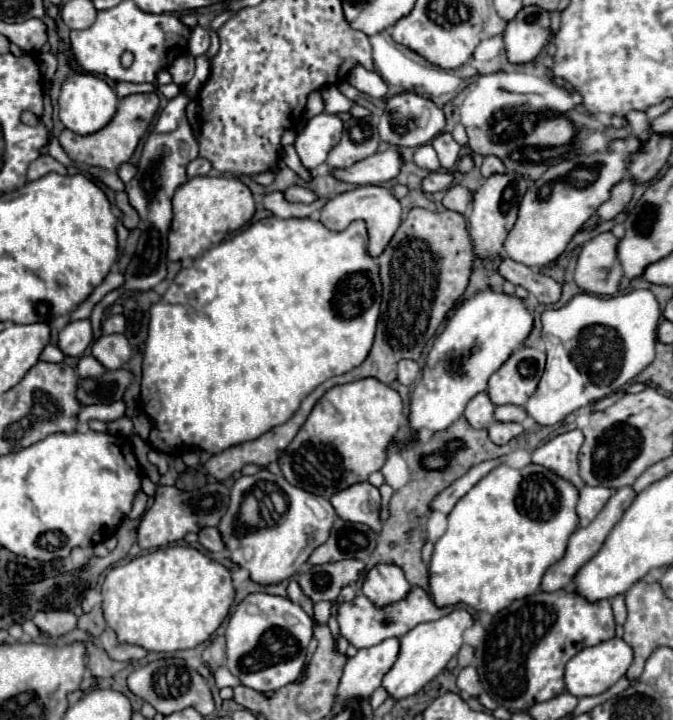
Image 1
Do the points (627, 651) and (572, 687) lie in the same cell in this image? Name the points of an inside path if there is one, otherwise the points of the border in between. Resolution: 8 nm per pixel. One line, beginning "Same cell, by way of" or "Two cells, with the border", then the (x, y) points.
Same cell, by way of (606, 664), (573, 683)

